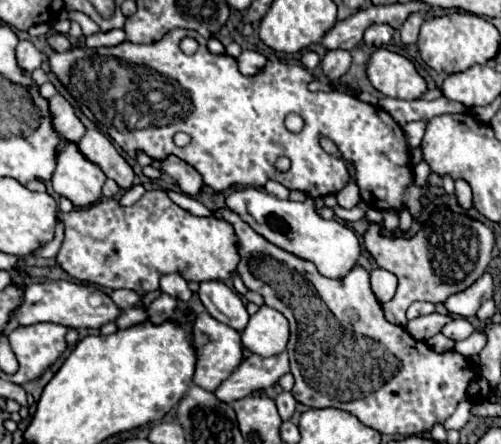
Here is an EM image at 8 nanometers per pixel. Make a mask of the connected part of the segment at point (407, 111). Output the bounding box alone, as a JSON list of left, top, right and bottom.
[380,97,466,127]

